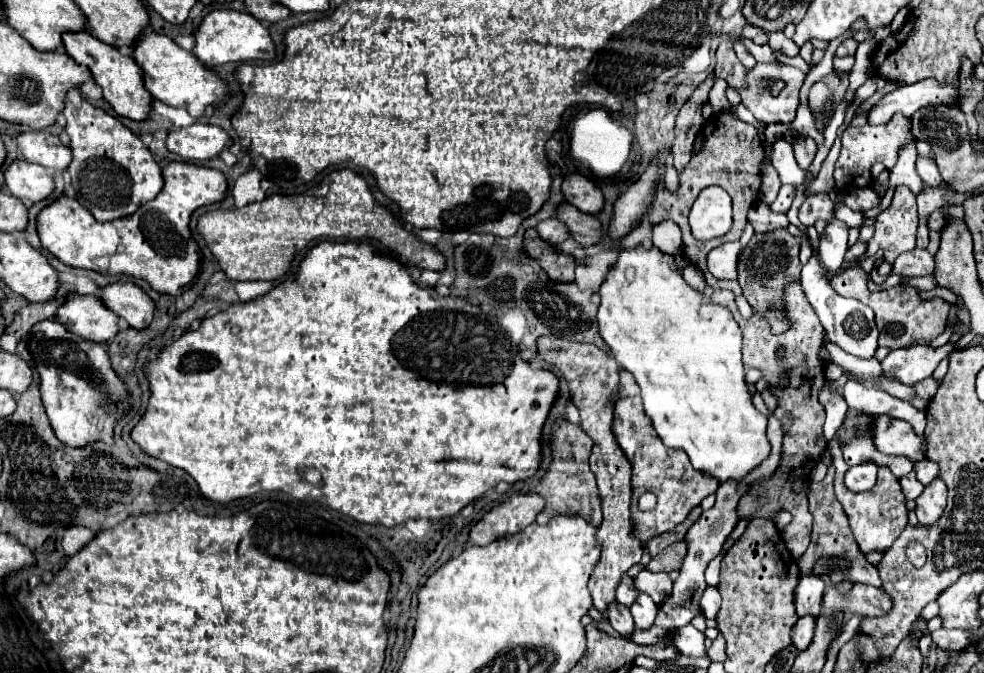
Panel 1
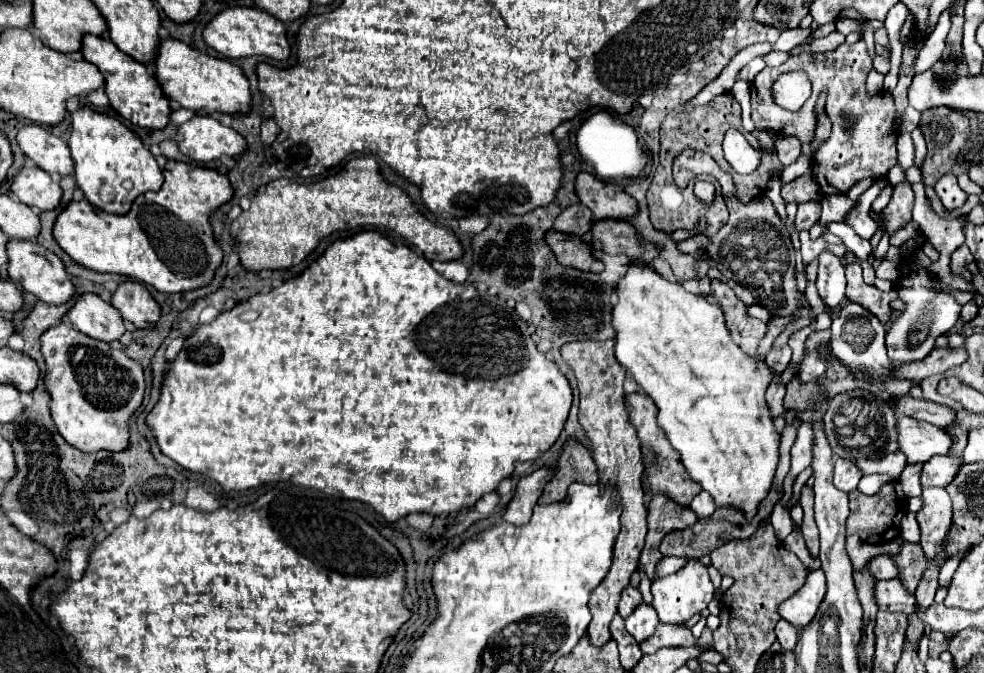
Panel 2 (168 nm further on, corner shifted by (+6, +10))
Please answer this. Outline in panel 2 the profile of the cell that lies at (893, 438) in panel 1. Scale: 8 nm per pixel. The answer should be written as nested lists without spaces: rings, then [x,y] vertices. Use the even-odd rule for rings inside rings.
[[[899,416],[899,448],[909,464],[925,464],[939,454],[947,456],[951,446],[953,438],[947,430],[909,416]]]

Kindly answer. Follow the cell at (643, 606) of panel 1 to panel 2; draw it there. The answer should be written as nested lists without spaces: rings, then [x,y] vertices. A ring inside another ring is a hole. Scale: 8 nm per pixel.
[[[641,604],[641,608],[635,608],[635,612],[625,620],[625,628],[627,632],[641,644],[647,638],[651,638],[655,634],[659,620],[657,620],[657,612],[653,610],[653,606]]]

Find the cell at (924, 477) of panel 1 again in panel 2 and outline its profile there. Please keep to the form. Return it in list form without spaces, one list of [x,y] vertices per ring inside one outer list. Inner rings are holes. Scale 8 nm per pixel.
[[[933,456],[933,460],[929,460],[929,464],[923,466],[923,474],[921,474],[923,488],[927,488],[927,486],[945,488],[947,484],[951,484],[955,480],[961,466],[963,466],[961,458]]]

